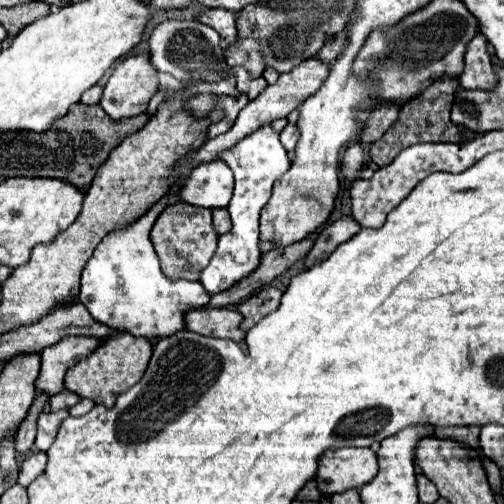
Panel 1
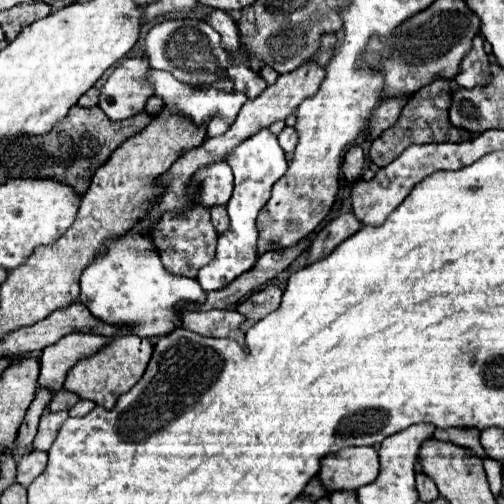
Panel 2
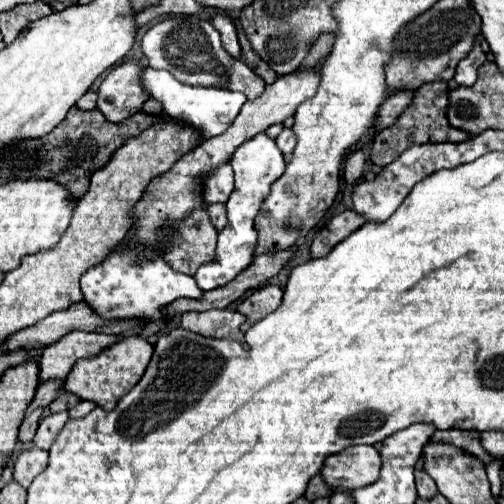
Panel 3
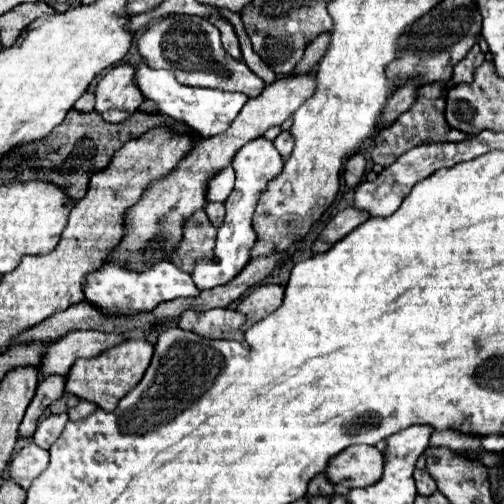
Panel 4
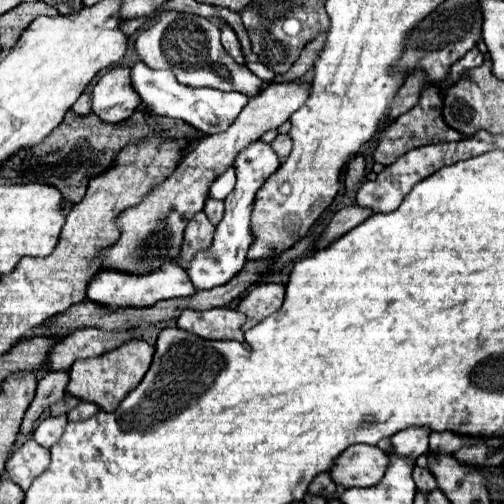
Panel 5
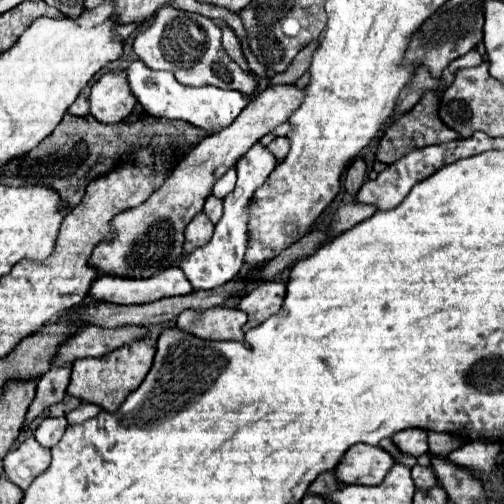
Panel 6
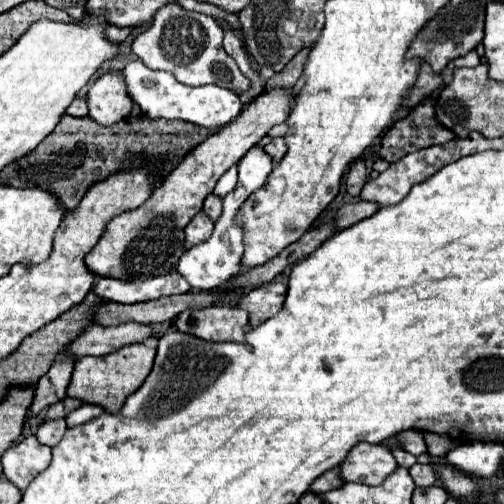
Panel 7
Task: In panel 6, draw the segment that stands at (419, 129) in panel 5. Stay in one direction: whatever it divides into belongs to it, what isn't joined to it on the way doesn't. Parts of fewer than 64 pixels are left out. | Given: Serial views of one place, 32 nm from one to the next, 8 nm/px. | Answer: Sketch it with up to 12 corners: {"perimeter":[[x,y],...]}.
{"perimeter":[[440,98],[422,100],[382,134],[376,160],[392,164],[430,144],[460,138],[438,116]]}

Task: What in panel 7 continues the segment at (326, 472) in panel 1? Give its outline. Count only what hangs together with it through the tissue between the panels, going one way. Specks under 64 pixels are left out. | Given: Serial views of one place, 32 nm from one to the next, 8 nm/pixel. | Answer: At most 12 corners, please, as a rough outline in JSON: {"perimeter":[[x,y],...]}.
{"perimeter":[[356,444],[340,464],[344,482],[378,486],[396,468],[382,444]]}

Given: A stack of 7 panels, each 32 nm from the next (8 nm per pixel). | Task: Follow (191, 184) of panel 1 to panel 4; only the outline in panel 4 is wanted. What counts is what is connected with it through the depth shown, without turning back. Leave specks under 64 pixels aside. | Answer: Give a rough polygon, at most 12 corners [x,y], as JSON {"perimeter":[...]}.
{"perimeter":[[226,166],[208,180],[206,200],[226,202],[234,172]]}

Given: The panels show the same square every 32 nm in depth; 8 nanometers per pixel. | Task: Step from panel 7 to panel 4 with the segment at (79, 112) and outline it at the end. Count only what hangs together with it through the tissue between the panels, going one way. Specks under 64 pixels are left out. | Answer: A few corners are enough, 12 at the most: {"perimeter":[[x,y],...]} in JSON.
{"perimeter":[[86,92],[74,104],[78,112],[94,110],[94,94]]}

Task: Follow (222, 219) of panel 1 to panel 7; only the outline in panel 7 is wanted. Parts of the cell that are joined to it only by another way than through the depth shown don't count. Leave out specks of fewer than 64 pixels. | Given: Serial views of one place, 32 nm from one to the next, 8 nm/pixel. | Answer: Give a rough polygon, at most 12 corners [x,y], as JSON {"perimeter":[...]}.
{"perimeter":[[210,194],[204,202],[204,212],[212,222],[222,214],[222,198]]}

